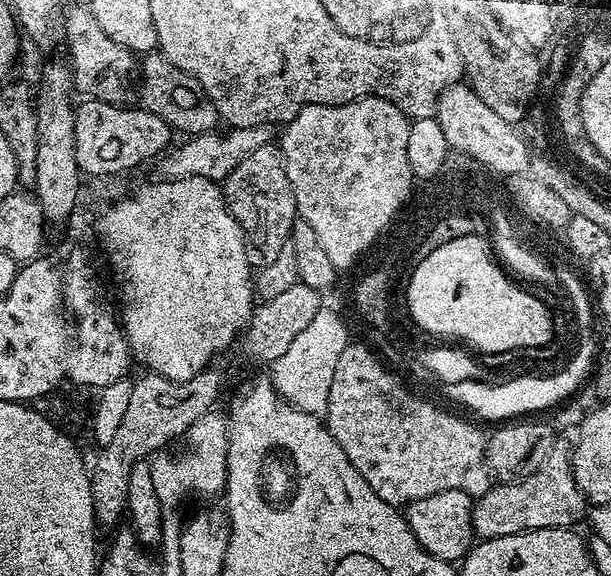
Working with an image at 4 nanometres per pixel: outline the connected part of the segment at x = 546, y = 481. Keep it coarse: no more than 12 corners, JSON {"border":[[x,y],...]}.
{"border":[[569,448],[475,496],[477,540],[572,529],[586,500]]}

